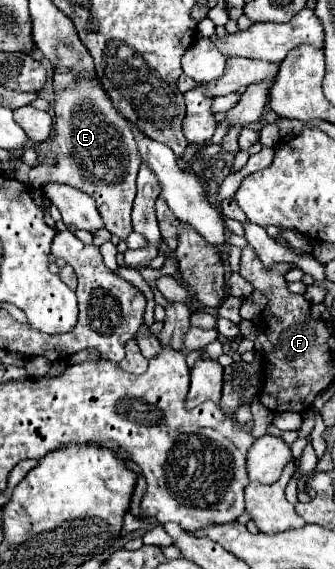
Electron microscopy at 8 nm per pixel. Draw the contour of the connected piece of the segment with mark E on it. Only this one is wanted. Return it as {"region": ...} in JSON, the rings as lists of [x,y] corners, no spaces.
{"region":[[[86,71],[78,73],[78,79],[70,87],[56,89],[54,93],[56,121],[50,153],[56,159],[40,161],[26,169],[20,167],[16,169],[16,179],[32,189],[40,189],[46,183],[66,183],[88,193],[96,201],[104,227],[118,239],[126,239],[132,233],[130,213],[136,197],[136,175],[142,163],[130,123],[116,111],[98,77]]]}

